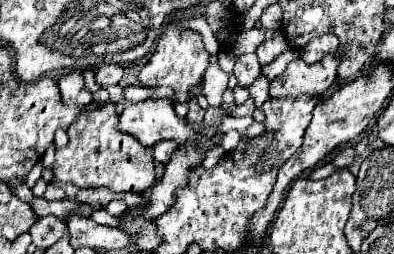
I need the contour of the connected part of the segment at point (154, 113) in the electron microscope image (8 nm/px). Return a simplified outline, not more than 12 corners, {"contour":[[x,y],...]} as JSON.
{"contour":[[169,99],[127,103],[119,129],[143,145],[171,139],[197,153],[217,147],[223,133],[197,133]]}

